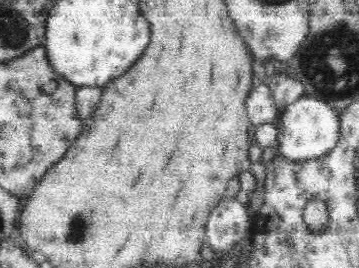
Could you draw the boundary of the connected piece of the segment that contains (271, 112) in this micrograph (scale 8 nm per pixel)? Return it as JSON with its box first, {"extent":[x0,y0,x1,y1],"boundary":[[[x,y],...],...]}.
{"extent":[246,83,280,128],"boundary":[[[257,83],[251,90],[246,100],[246,109],[252,128],[266,123],[277,124],[280,118],[273,93],[265,83]]]}

